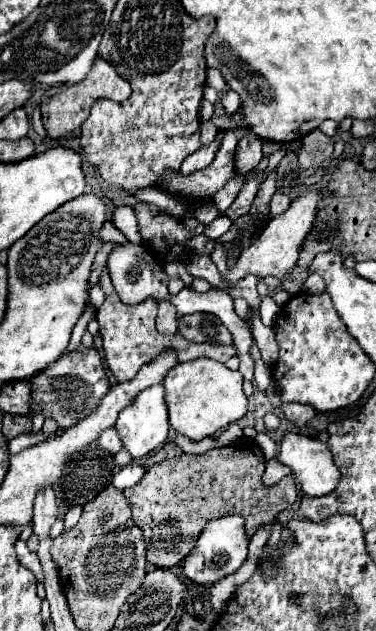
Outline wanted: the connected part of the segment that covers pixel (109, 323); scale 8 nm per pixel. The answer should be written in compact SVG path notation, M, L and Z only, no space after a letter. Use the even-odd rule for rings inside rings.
M103 271L99 285L105 291L105 303L97 309L97 321L101 327L101 337L103 337L103 353L105 353L105 361L109 365L109 369L113 371L113 375L123 383L127 379L133 379L139 371L139 367L147 361L151 361L153 357L157 357L163 349L173 347L177 351L179 361L187 361L187 359L197 359L197 357L209 357L215 361L225 363L229 357L235 355L235 347L223 347L223 345L211 345L211 343L191 343L181 335L161 335L155 329L155 315L157 315L157 301L143 301L139 305L125 305L117 291L113 289L113 283L109 279L109 273Z

